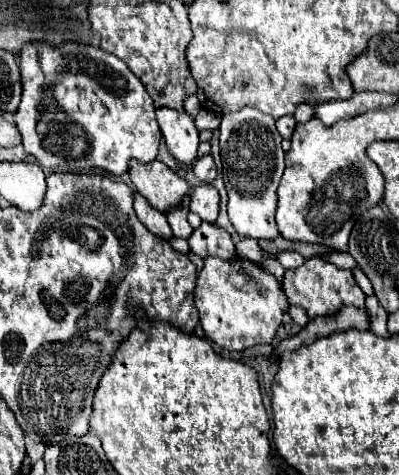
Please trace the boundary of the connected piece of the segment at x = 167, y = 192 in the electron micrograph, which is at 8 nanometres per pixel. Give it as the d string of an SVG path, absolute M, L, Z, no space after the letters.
M158 160L150 164L132 162L128 174L136 190L148 200L154 210L162 214L168 214L174 206L180 206L184 196L188 196L192 190L192 186L184 178L176 176L166 164Z

